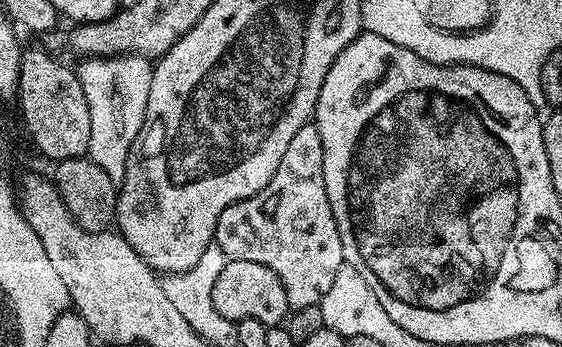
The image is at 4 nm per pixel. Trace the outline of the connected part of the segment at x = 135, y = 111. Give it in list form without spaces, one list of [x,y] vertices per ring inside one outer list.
[[[126,54],[94,56],[82,59],[78,64],[81,65],[76,65],[75,71],[83,86],[83,98],[87,98],[87,110],[90,114],[88,159],[93,160],[95,166],[107,170],[113,184],[120,185],[125,176],[129,147],[145,125],[154,61],[147,56]]]

